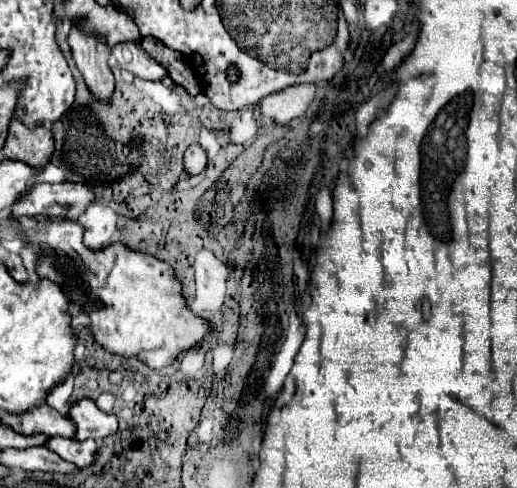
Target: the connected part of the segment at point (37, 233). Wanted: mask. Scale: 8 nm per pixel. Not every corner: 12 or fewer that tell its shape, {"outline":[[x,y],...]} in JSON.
{"outline":[[71,218],[21,226],[107,352],[161,370],[201,344],[171,264],[83,244]]}

